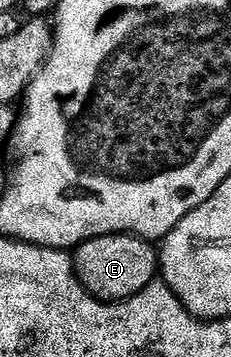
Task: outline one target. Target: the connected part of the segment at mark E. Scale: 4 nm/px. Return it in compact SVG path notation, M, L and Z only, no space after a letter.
M111 233L105 237L92 237L83 241L74 250L76 278L84 284L84 289L98 301L119 303L138 295L158 277L158 253L142 237L130 233Z

